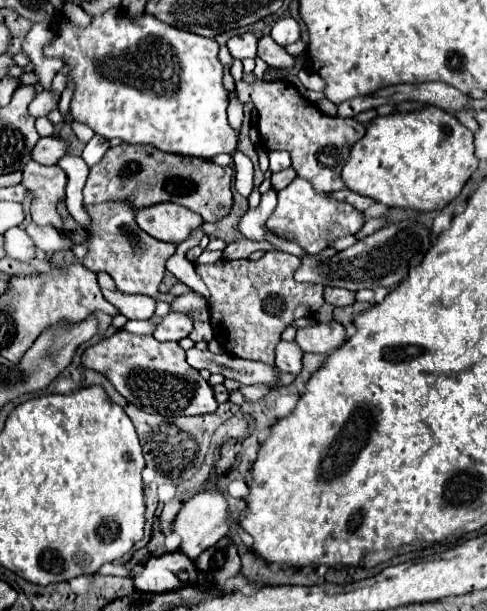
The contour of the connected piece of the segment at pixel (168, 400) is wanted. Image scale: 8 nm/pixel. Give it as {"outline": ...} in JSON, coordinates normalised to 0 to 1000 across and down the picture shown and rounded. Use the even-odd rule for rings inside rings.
{"outline":[[[255,538],[238,542],[230,552],[201,558],[197,565],[181,568],[168,581],[168,597],[177,604],[201,607],[222,624],[230,624],[234,637],[259,650],[271,663],[283,669],[296,669],[300,676],[329,676],[341,682],[361,682],[361,679],[423,679],[439,676],[448,666],[448,656],[439,653],[435,633],[411,617],[411,610],[382,594],[382,574],[366,561],[329,561],[312,548],[275,548]]]}

